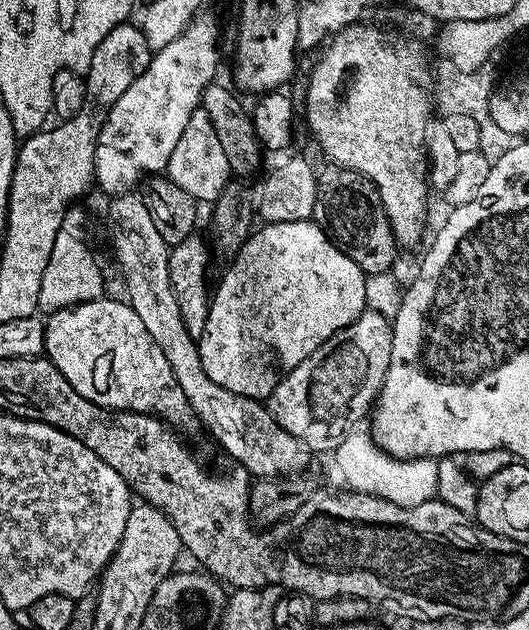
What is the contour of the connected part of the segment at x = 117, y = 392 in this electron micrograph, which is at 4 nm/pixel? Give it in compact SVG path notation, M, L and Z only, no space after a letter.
M108 298L88 300L53 312L44 328L47 358L75 391L108 411L137 411L157 416L181 432L194 430L198 427L196 413L186 393L182 393L182 385L178 385L166 353L146 333L146 325L142 325L142 317L134 313L131 303Z

